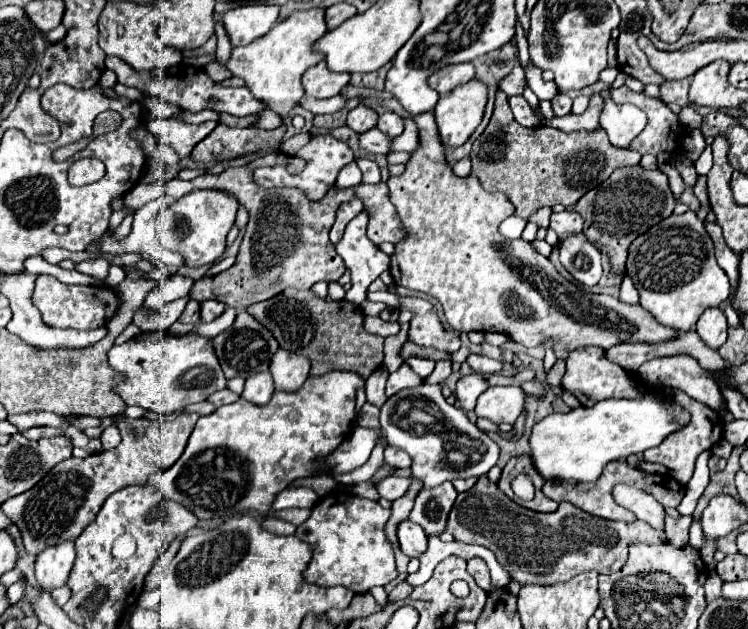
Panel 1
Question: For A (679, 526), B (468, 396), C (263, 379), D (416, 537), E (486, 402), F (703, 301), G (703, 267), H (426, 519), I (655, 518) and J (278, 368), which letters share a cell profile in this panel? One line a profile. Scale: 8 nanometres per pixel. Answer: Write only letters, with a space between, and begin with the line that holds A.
A
B
C
D
E
F G
H
I
J

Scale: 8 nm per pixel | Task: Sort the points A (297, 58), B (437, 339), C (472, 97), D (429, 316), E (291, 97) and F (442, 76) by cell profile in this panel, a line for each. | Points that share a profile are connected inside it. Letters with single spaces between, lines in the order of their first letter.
A E
B D
C
F

